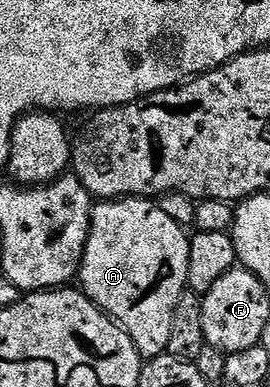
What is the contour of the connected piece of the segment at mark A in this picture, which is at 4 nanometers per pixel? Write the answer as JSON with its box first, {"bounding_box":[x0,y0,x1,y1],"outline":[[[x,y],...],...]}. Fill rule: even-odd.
{"bounding_box":[77,196,190,358],"outline":[[[141,196],[106,198],[95,203],[90,213],[90,236],[86,239],[86,249],[77,274],[77,279],[82,280],[81,291],[127,332],[143,358],[160,356],[166,352],[168,338],[172,338],[176,302],[180,302],[190,282],[190,236],[160,205],[154,203],[158,202]]]}

